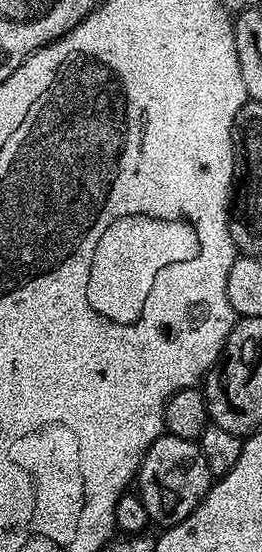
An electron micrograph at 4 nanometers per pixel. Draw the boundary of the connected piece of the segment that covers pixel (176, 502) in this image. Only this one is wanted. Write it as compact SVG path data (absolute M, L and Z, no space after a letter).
M167 433L148 448L136 475L136 493L151 523L159 522L162 528L175 526L188 517L202 503L202 497L210 491L211 485L212 475L201 445Z

